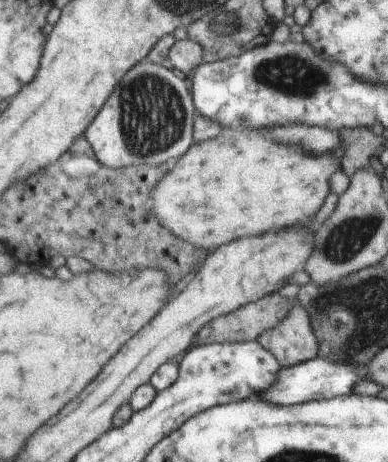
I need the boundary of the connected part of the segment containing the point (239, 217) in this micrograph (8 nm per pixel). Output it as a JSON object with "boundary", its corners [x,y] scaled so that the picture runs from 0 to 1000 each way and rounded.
{"boundary":[[[670,281],[567,288],[549,301],[490,318],[454,353],[433,361],[381,422],[392,431],[387,465],[397,465],[428,500],[443,500],[500,535],[521,535],[521,543],[544,550],[606,517],[722,500],[799,474],[851,416],[851,379],[876,366],[879,340],[851,325],[830,335],[794,335],[773,314],[686,301]]]}

